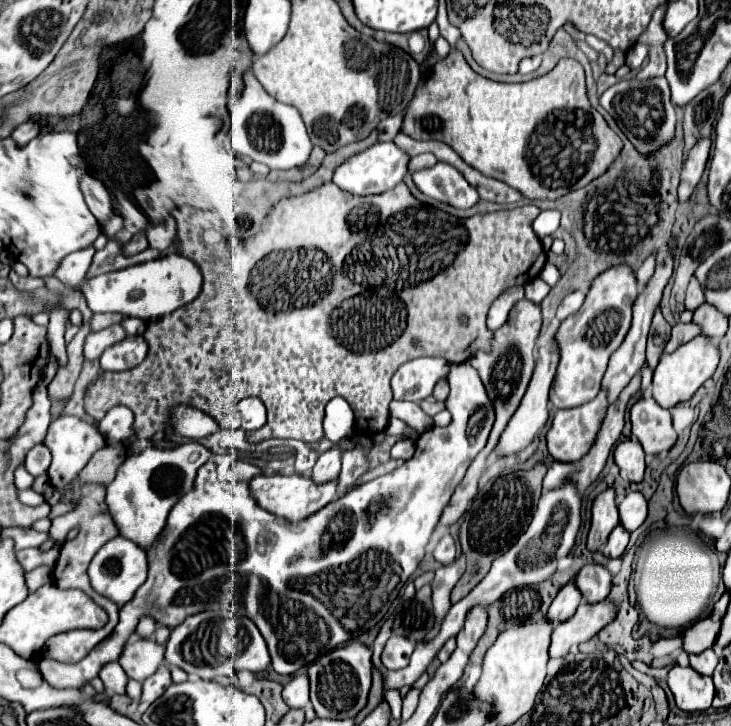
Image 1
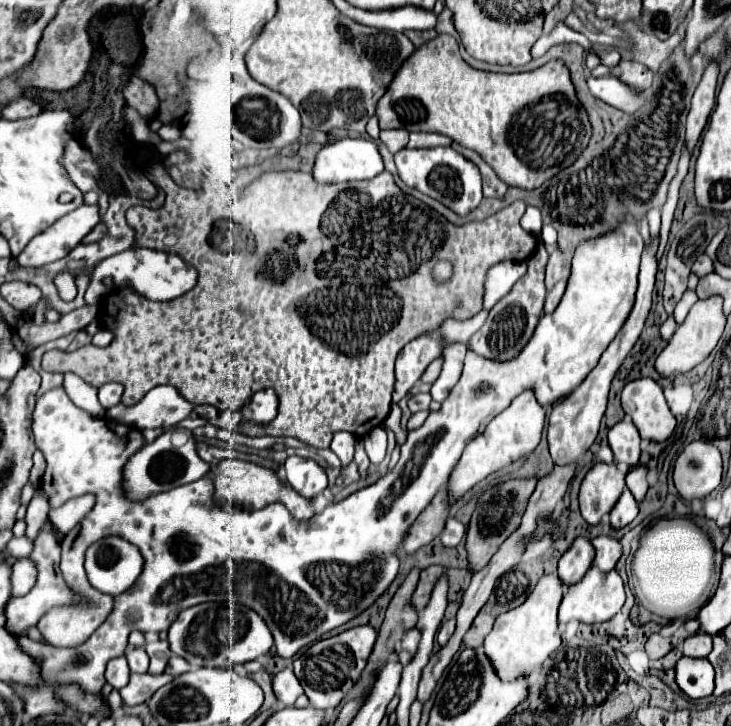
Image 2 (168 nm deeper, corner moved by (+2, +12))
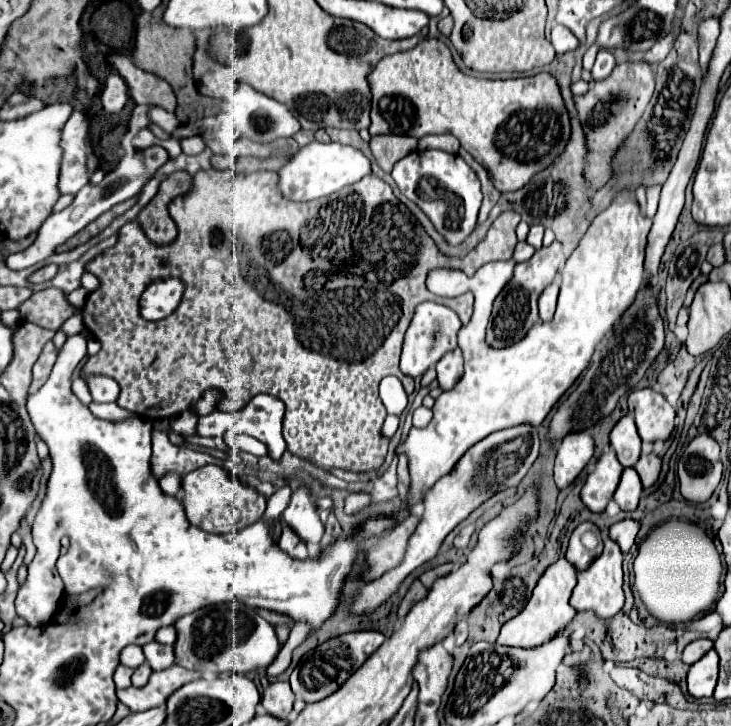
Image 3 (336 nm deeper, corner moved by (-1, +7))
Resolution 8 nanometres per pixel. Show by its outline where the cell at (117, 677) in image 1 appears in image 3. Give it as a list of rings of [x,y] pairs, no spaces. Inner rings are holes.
[[[119,665],[113,679],[115,679],[115,685],[117,689],[125,689],[125,687],[131,687],[131,675],[133,675],[133,669],[125,667],[125,665]]]

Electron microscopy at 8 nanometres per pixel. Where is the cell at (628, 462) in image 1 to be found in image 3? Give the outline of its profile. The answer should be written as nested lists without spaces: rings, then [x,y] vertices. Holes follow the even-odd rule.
[[[625,415],[611,431],[611,447],[623,467],[633,467],[641,455],[641,437],[631,415]]]

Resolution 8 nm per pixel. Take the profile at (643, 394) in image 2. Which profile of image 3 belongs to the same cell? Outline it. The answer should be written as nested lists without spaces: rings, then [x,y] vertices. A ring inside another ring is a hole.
[[[653,389],[633,391],[627,399],[629,411],[635,415],[635,423],[643,441],[667,441],[675,429],[675,409],[667,399]]]

